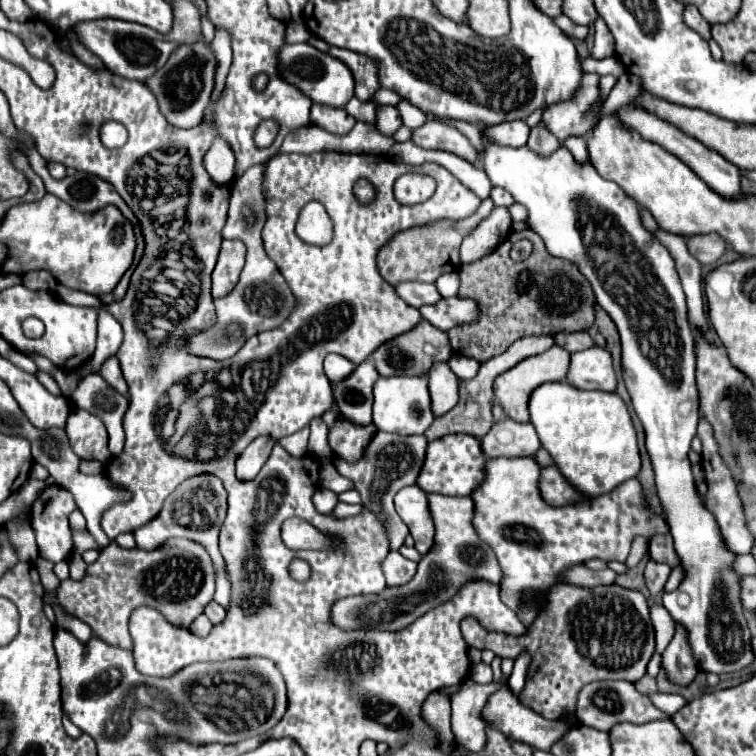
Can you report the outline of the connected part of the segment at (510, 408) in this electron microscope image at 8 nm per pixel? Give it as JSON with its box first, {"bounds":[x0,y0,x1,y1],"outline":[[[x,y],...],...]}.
{"bounds":[494,346,570,422],"outline":[[[552,346],[550,350],[546,350],[538,356],[530,356],[526,360],[518,362],[514,368],[500,374],[494,380],[494,396],[500,402],[500,406],[504,408],[504,414],[508,418],[516,420],[516,422],[528,422],[530,420],[530,416],[528,416],[528,396],[530,396],[530,392],[540,384],[560,382],[566,376],[568,364],[570,364],[570,354],[562,348],[558,348],[558,346]]]}

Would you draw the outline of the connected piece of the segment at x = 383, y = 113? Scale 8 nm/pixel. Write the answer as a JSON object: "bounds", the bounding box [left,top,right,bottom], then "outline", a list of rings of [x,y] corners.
{"bounds":[376,106,402,136],"outline":[[[378,106],[378,110],[376,110],[376,126],[378,126],[378,130],[382,130],[382,134],[392,136],[402,126],[398,110],[394,106]]]}

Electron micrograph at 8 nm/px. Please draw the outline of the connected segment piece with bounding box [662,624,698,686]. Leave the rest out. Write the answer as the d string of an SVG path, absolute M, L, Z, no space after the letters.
M676 624L676 634L662 654L662 666L668 672L668 678L676 684L690 684L698 672L694 662L694 654L690 654L690 646L686 646L686 630Z

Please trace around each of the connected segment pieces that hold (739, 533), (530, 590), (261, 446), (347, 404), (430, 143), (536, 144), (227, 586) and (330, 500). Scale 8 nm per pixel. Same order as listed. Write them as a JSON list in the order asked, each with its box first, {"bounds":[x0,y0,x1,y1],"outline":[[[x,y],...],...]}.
[{"bounds":[698,420,752,554],"outline":[[[700,420],[698,424],[698,436],[702,440],[702,468],[706,472],[706,482],[708,482],[708,494],[706,494],[706,506],[708,510],[714,514],[718,526],[720,526],[720,534],[722,538],[726,540],[726,550],[730,550],[732,554],[748,554],[750,548],[752,548],[752,534],[746,530],[746,524],[744,524],[744,512],[742,512],[742,500],[740,496],[736,494],[736,484],[732,480],[732,474],[730,470],[726,468],[726,464],[722,462],[720,454],[718,454],[718,446],[712,438],[712,428],[706,420]]]},{"bounds":[470,456,668,626],"outline":[[[506,456],[494,458],[486,462],[484,480],[470,494],[474,502],[474,530],[494,550],[502,570],[500,598],[506,606],[510,606],[510,610],[518,614],[518,620],[524,626],[530,626],[534,622],[534,616],[538,616],[542,606],[546,606],[546,590],[550,590],[550,586],[562,584],[564,572],[570,570],[572,566],[584,564],[586,560],[592,558],[600,558],[606,562],[608,560],[624,562],[630,552],[630,542],[634,536],[650,538],[654,534],[668,532],[668,524],[664,522],[664,518],[648,510],[642,486],[636,478],[622,482],[610,494],[602,494],[598,498],[584,498],[576,504],[554,508],[540,498],[538,476],[540,466],[534,462],[534,458],[506,458]]]},{"bounds":[235,436,274,481],"outline":[[[268,436],[256,438],[238,457],[235,464],[236,476],[243,481],[254,480],[261,469],[254,469],[268,460],[274,440]]]},{"bounds":[332,360,378,424],"outline":[[[364,360],[344,380],[332,386],[340,412],[354,424],[370,424],[372,420],[372,386],[378,372],[370,360]]]},{"bounds":[410,118,478,162],"outline":[[[434,118],[426,120],[426,124],[422,124],[420,128],[414,128],[410,140],[420,148],[446,150],[460,158],[466,158],[468,162],[474,162],[478,158],[476,150],[470,146],[468,138],[462,132],[458,132],[452,124]]]},{"bounds":[528,124,560,158],"outline":[[[538,124],[536,128],[530,130],[528,146],[530,146],[530,150],[534,150],[536,154],[542,154],[542,156],[546,158],[546,156],[550,156],[554,150],[558,150],[560,142],[558,142],[542,124]]]},{"bounds":[134,474,231,608],"outline":[[[198,474],[198,476],[184,480],[174,490],[174,494],[170,494],[170,498],[166,498],[158,518],[152,518],[150,524],[144,524],[138,530],[134,530],[136,546],[142,550],[154,550],[172,536],[184,536],[192,542],[202,544],[206,548],[206,552],[210,554],[214,570],[216,570],[216,591],[213,599],[218,599],[218,604],[224,608],[228,608],[228,604],[230,604],[231,583],[226,573],[224,558],[220,556],[220,550],[218,550],[218,532],[220,532],[220,526],[224,524],[226,510],[228,510],[228,498],[226,498],[222,480],[216,478],[214,474]]]},{"bounds":[312,488,338,514],"outline":[[[318,488],[318,490],[314,492],[312,502],[314,502],[314,506],[316,506],[318,512],[322,512],[322,514],[330,514],[332,508],[336,506],[336,502],[338,502],[338,496],[336,496],[332,490]]]}]

